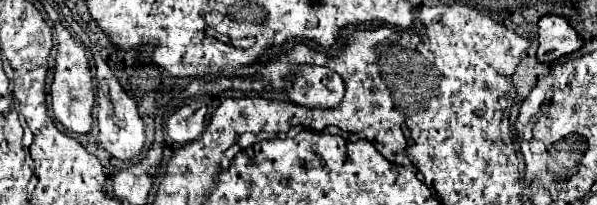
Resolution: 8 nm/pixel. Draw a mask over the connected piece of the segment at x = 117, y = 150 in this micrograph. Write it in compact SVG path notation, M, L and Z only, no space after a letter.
M103 59L97 61L97 105L99 105L97 121L99 121L101 145L119 161L135 159L145 145L145 125L137 111L135 99L131 99L123 91L123 87L119 85L119 81L115 79L115 75L111 73L109 65Z

